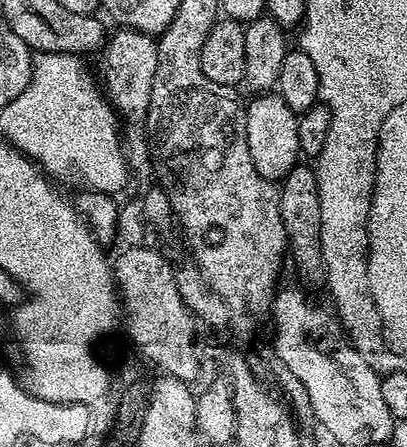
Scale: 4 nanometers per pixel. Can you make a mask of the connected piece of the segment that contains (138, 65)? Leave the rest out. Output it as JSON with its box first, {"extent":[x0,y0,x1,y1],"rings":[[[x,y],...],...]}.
{"extent":[104,27,158,180],"rings":[[[119,27],[118,33],[105,41],[106,52],[106,86],[104,92],[114,111],[123,121],[130,125],[124,128],[124,147],[126,162],[133,177],[143,180],[146,169],[152,165],[152,149],[139,126],[145,125],[146,111],[152,102],[152,78],[156,78],[158,61],[158,42],[149,32],[137,32],[135,28]]]}

